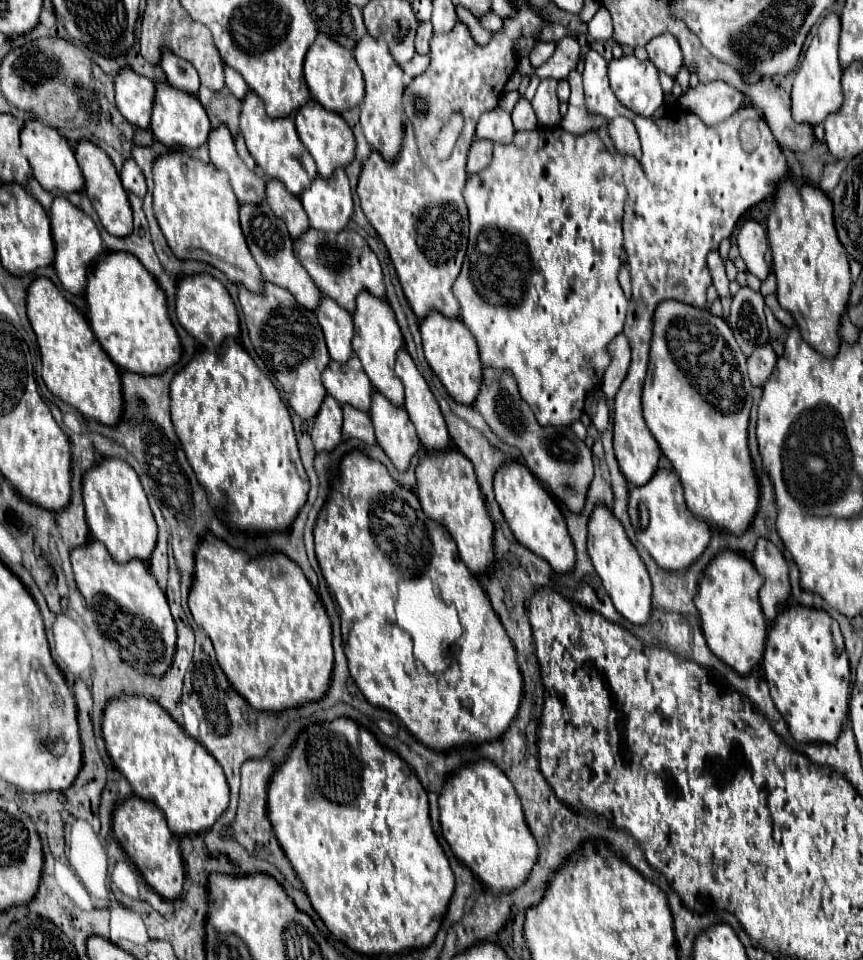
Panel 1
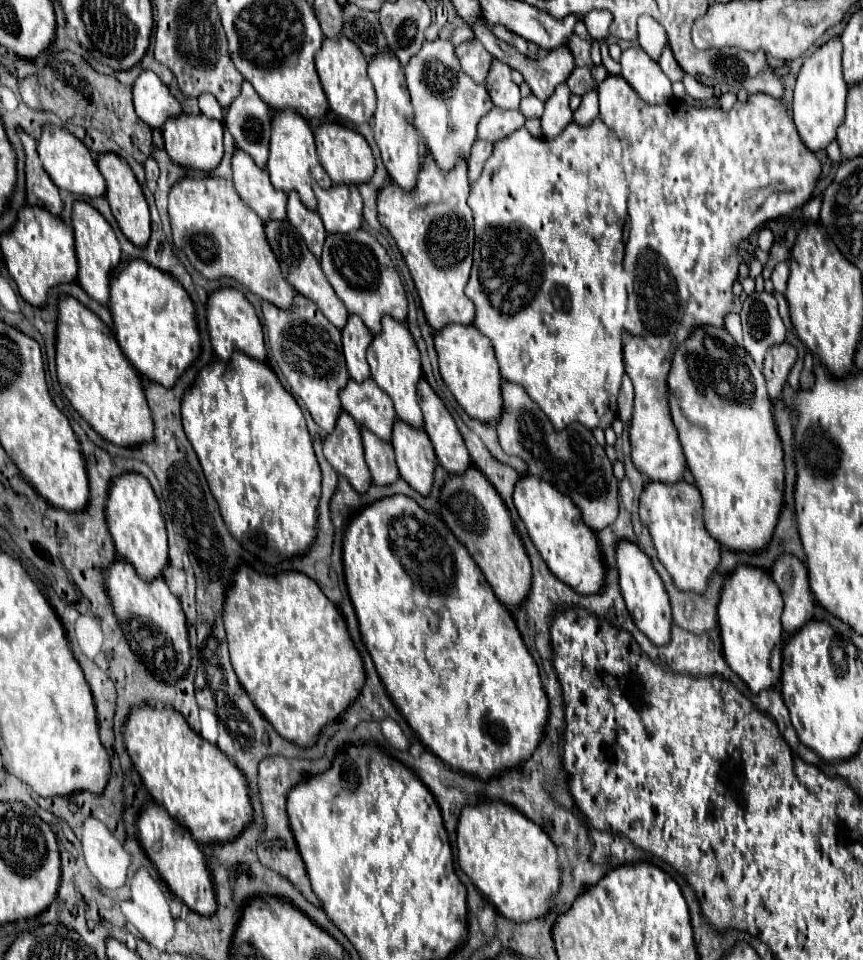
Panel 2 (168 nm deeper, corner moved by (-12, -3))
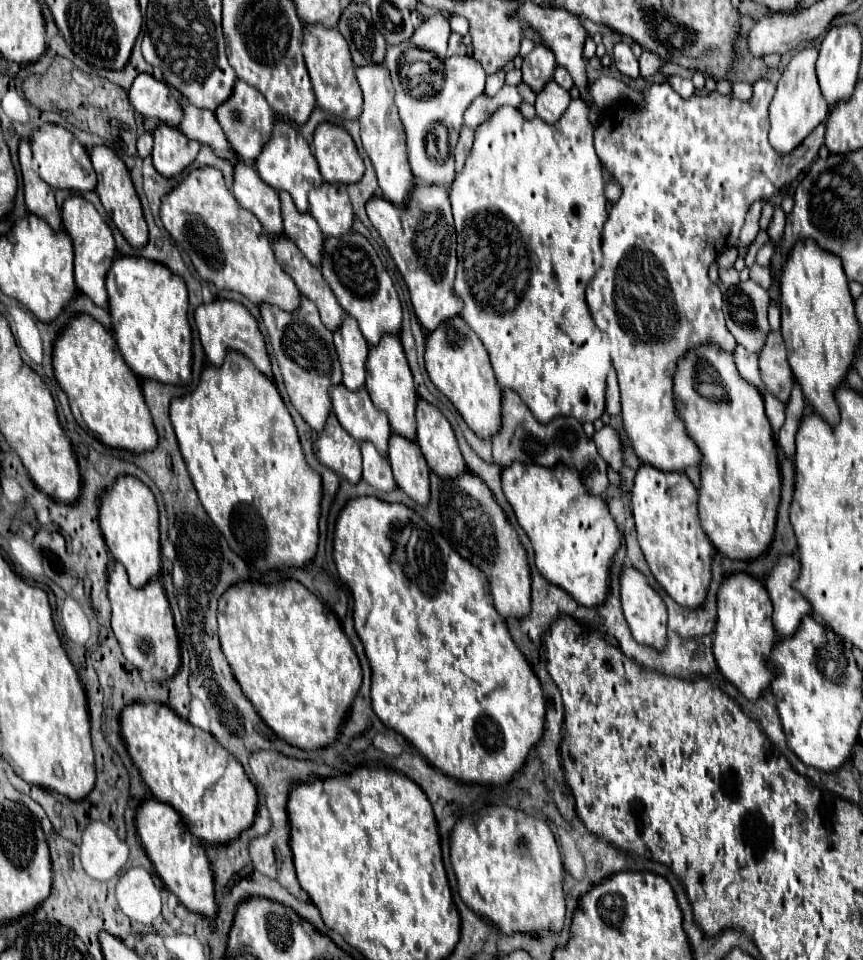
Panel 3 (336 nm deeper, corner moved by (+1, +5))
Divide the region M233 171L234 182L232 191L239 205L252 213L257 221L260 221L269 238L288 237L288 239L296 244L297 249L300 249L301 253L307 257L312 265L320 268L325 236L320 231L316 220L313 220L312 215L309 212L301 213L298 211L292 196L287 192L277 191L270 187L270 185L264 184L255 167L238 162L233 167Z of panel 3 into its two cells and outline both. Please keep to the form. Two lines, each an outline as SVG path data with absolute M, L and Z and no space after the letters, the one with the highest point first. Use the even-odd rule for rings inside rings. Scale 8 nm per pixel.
M238 162L233 171L232 191L239 205L260 221L269 238L285 236L279 191L264 184L253 166Z
M279 191L279 198L285 236L296 244L312 265L320 268L325 236L319 225L309 212L298 211L290 194Z

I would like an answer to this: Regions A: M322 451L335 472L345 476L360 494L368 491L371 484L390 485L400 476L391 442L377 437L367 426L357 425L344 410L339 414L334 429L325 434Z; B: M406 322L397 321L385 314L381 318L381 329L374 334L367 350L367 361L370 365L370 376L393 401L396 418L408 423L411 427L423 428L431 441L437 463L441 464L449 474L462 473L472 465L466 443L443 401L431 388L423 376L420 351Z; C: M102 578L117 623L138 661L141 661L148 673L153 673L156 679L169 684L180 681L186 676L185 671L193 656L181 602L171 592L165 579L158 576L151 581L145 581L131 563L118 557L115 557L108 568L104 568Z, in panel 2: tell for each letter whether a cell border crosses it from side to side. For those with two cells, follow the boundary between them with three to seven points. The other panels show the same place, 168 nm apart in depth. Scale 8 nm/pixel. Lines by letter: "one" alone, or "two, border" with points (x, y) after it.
A: two, border (360, 426), (363, 457), (372, 483)
B: two, border (422, 375), (417, 381), (416, 399), (421, 411), (423, 427)
C: one

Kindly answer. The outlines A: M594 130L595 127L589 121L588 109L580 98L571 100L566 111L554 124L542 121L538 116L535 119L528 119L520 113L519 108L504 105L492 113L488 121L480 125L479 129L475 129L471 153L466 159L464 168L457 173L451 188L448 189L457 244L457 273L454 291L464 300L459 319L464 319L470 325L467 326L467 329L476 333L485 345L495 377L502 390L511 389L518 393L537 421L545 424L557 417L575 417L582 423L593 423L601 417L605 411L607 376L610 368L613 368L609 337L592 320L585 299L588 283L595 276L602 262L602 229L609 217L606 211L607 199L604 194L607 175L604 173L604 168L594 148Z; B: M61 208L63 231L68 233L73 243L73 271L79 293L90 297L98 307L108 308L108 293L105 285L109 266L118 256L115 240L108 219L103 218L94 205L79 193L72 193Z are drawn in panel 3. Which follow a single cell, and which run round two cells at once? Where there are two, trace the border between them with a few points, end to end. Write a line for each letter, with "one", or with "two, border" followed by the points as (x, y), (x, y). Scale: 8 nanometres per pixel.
A: one
B: one

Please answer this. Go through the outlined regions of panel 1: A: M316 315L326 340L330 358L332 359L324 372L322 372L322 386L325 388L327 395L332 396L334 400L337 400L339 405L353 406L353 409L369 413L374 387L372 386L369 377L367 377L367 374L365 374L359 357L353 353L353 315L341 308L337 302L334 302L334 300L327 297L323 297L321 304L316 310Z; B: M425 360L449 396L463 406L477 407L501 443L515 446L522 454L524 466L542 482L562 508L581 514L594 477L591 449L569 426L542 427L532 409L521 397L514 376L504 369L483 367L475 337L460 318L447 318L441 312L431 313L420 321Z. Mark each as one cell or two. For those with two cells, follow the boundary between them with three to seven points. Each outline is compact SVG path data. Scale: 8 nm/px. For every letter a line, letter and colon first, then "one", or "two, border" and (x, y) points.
A: two, border (353, 355), (345, 363), (339, 363), (332, 359)
B: two, border (483, 367), (480, 388), (474, 404)

